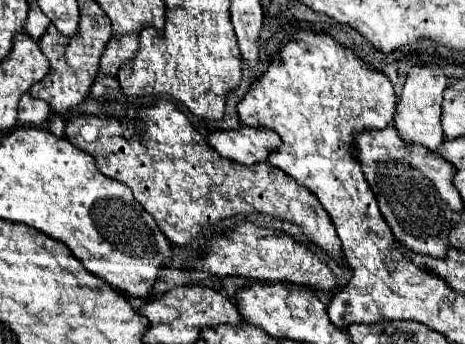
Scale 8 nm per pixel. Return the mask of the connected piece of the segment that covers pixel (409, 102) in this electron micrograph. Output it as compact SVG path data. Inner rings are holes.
M438 66L410 68L402 96L398 100L398 112L394 118L394 126L406 144L420 144L420 146L426 146L430 152L436 152L438 146L444 142L440 114L442 114L442 92L446 90L446 86L448 86L448 80L442 68Z

